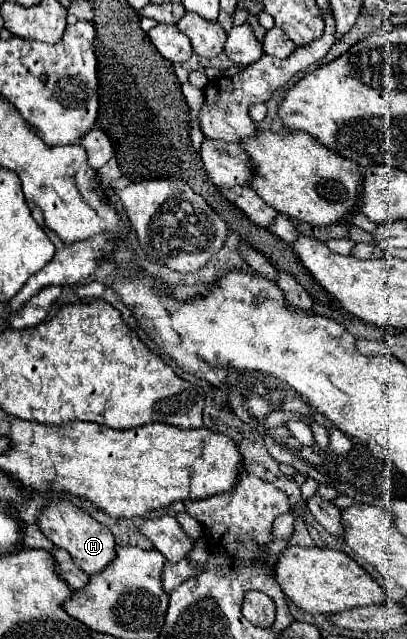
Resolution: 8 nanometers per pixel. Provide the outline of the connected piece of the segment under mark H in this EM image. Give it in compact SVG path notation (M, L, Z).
M52 501L50 505L46 505L46 509L38 515L38 525L42 527L44 535L56 547L66 549L72 555L74 563L90 577L106 569L116 557L116 539L112 531L100 521L96 521L92 515L82 511L80 507L72 505L70 501Z

